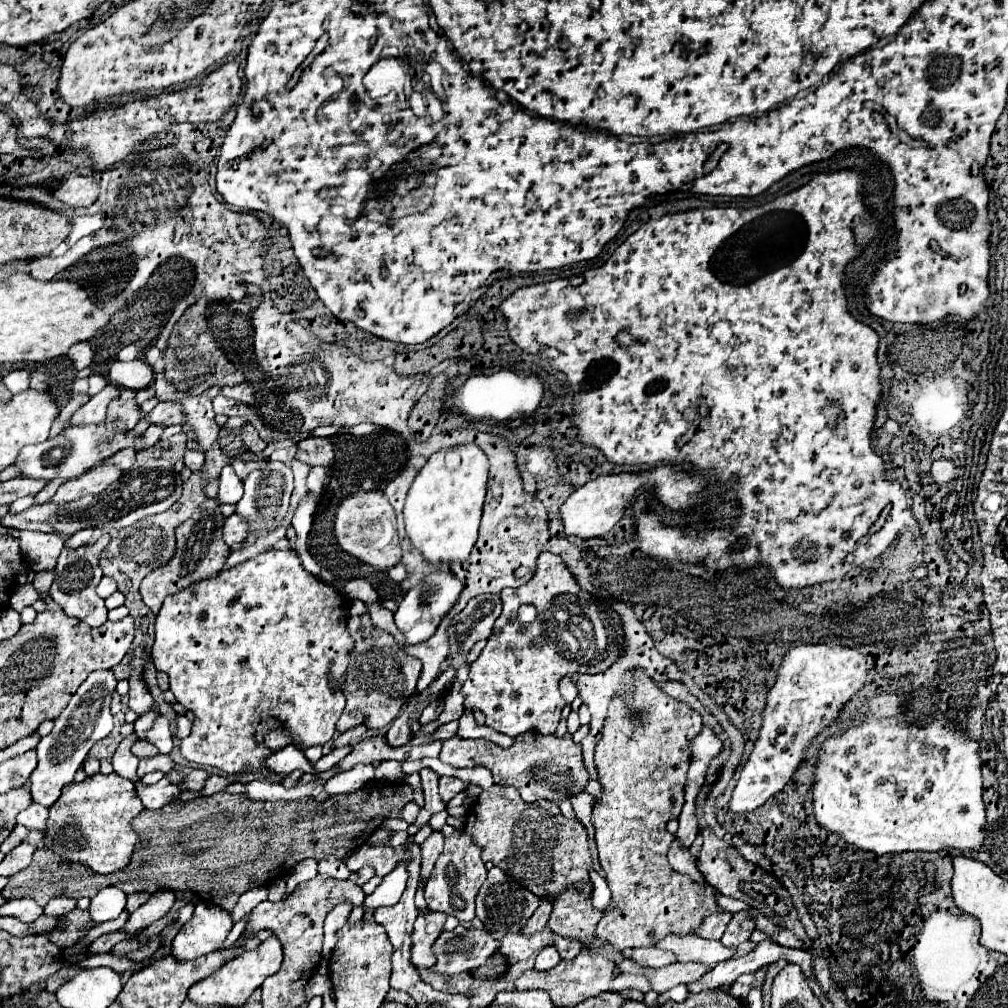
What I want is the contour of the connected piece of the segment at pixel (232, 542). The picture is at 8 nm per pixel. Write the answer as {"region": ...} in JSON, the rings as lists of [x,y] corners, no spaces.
{"region":[[[233,514],[233,516],[229,516],[229,518],[225,520],[223,538],[225,538],[225,542],[227,542],[231,548],[239,546],[239,544],[247,538],[247,534],[249,534],[249,524],[247,524],[247,520],[245,520],[243,516]]]}

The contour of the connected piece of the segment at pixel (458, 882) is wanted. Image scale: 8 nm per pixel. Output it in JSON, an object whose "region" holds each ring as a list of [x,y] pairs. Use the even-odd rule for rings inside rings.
{"region":[[[455,830],[445,838],[445,848],[439,854],[435,868],[425,886],[425,900],[429,910],[445,912],[455,916],[459,922],[469,922],[475,918],[475,894],[487,878],[487,868],[481,860],[481,848],[473,844],[471,836],[465,830]]]}

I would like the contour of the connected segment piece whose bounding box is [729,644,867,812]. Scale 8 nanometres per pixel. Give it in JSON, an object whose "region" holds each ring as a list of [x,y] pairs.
{"region":[[[807,644],[787,652],[777,670],[777,682],[767,694],[759,740],[733,790],[729,802],[733,812],[751,812],[785,788],[805,760],[805,748],[839,718],[843,706],[865,686],[865,676],[865,656],[855,648]]]}

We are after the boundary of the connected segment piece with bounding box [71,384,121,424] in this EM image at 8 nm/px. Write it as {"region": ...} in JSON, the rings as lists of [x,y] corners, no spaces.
{"region":[[[107,384],[99,394],[95,394],[83,408],[79,408],[73,414],[71,422],[73,424],[89,424],[89,422],[99,424],[101,420],[105,420],[105,410],[107,410],[109,402],[115,400],[119,394],[121,394],[121,388],[119,386]]]}

